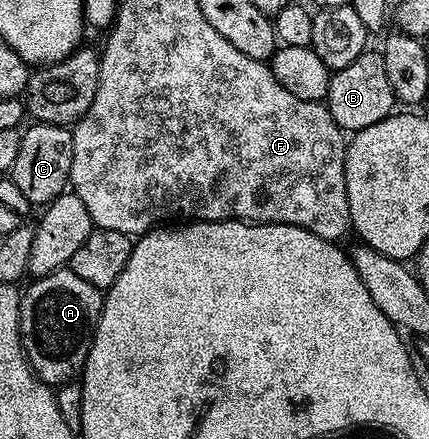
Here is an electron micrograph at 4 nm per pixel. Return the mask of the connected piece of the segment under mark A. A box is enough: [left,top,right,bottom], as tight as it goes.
[20,266,104,386]

